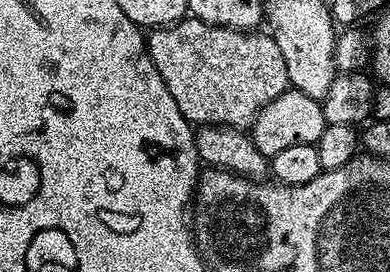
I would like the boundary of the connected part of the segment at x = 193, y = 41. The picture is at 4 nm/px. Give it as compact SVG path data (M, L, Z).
M186 16L171 26L150 29L147 34L147 49L159 76L163 76L163 84L167 84L167 92L175 96L179 112L183 112L190 124L196 124L198 127L252 127L262 108L271 104L275 96L290 89L287 64L283 64L279 44L275 44L275 40L267 32L232 30Z

